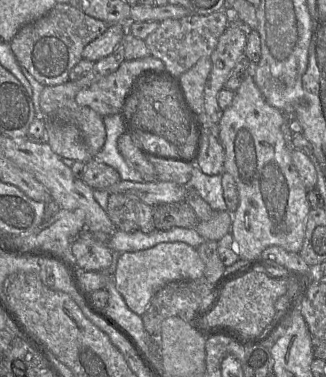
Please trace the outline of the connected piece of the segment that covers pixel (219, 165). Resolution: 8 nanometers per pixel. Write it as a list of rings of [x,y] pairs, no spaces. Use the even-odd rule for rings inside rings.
[[[201,121],[199,124],[201,134],[201,149],[196,163],[203,173],[217,175],[224,172],[225,151],[212,129]]]

